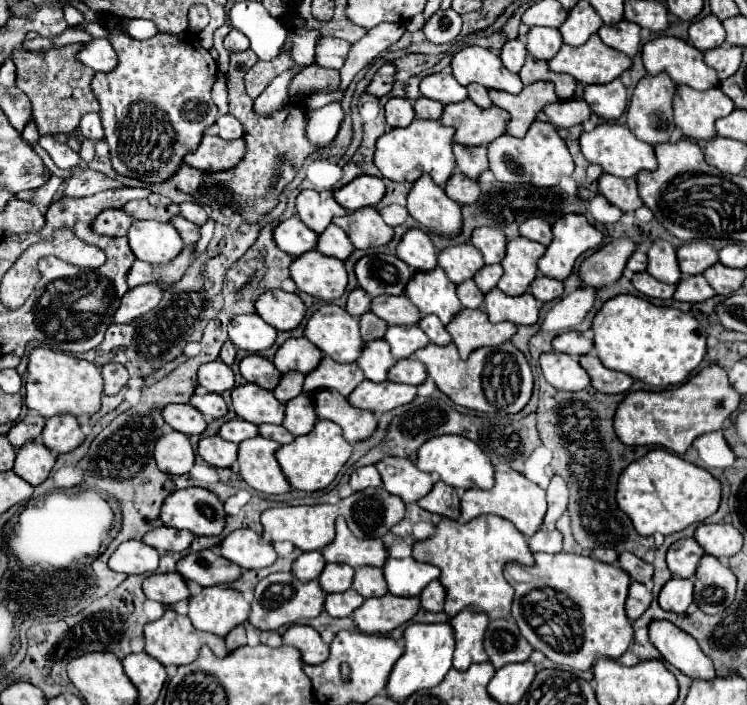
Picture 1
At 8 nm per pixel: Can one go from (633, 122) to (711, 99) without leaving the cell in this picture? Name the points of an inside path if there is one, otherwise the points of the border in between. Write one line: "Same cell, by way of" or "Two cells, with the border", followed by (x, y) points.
Two cells, with the border (676, 85), (676, 92), (672, 101), (673, 116), (676, 127)

